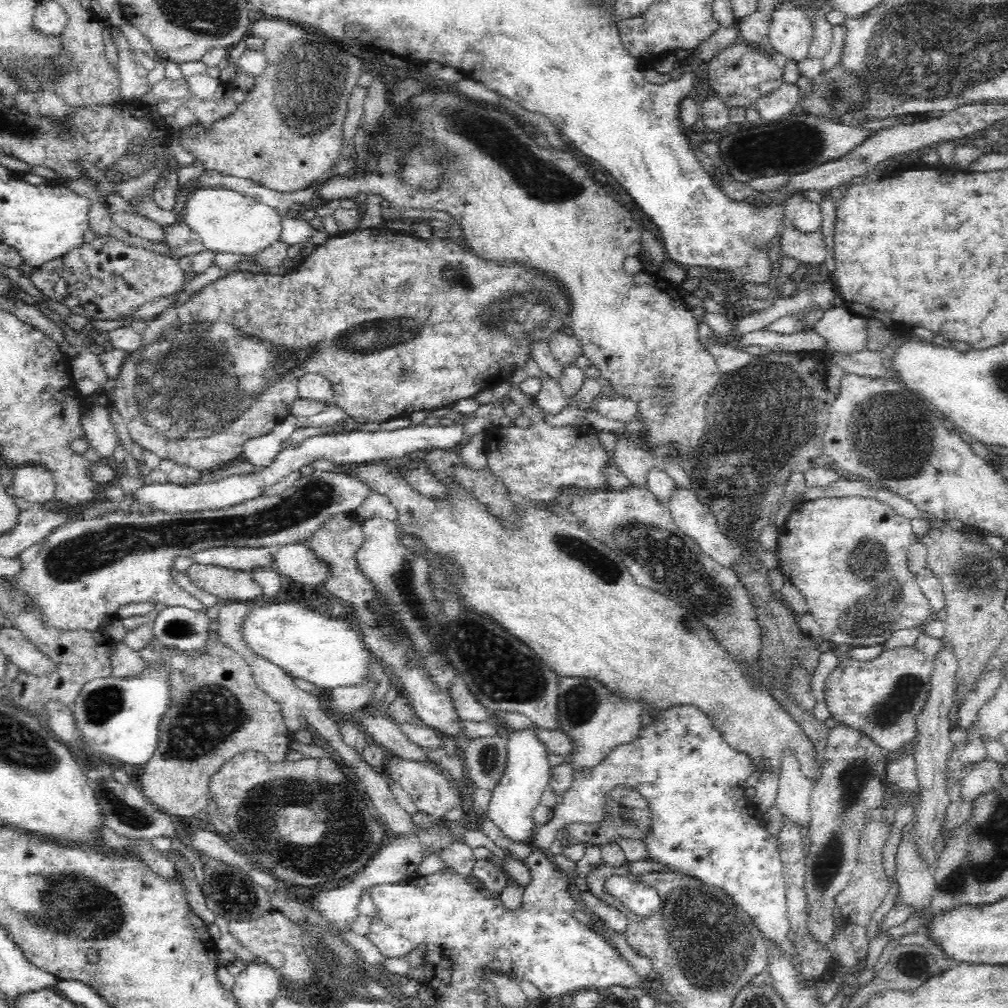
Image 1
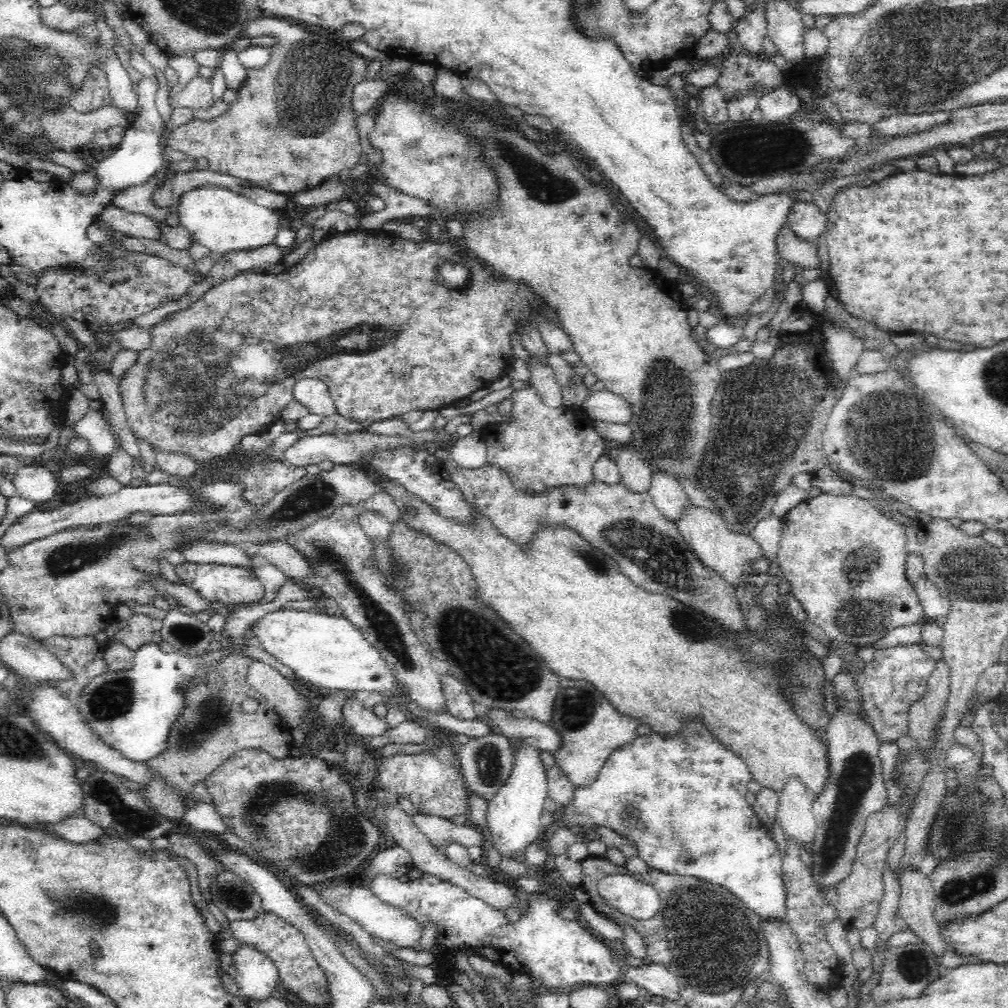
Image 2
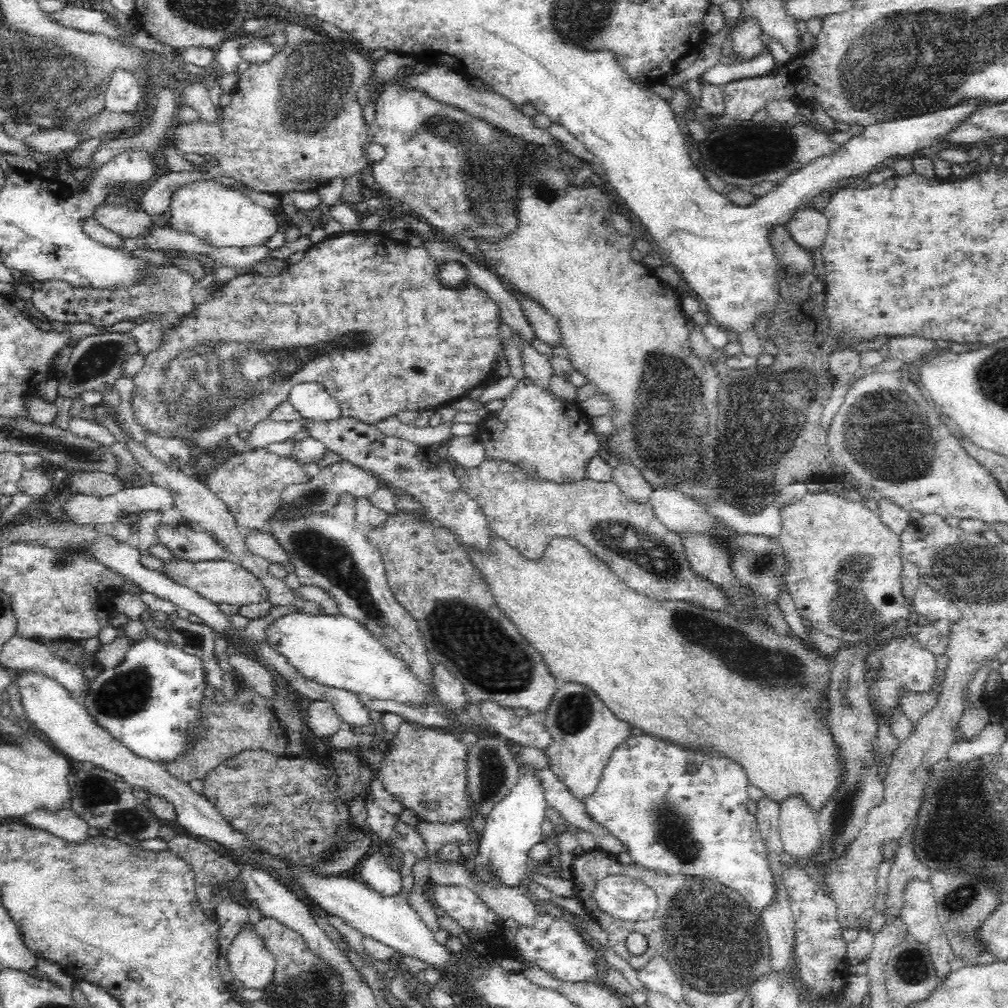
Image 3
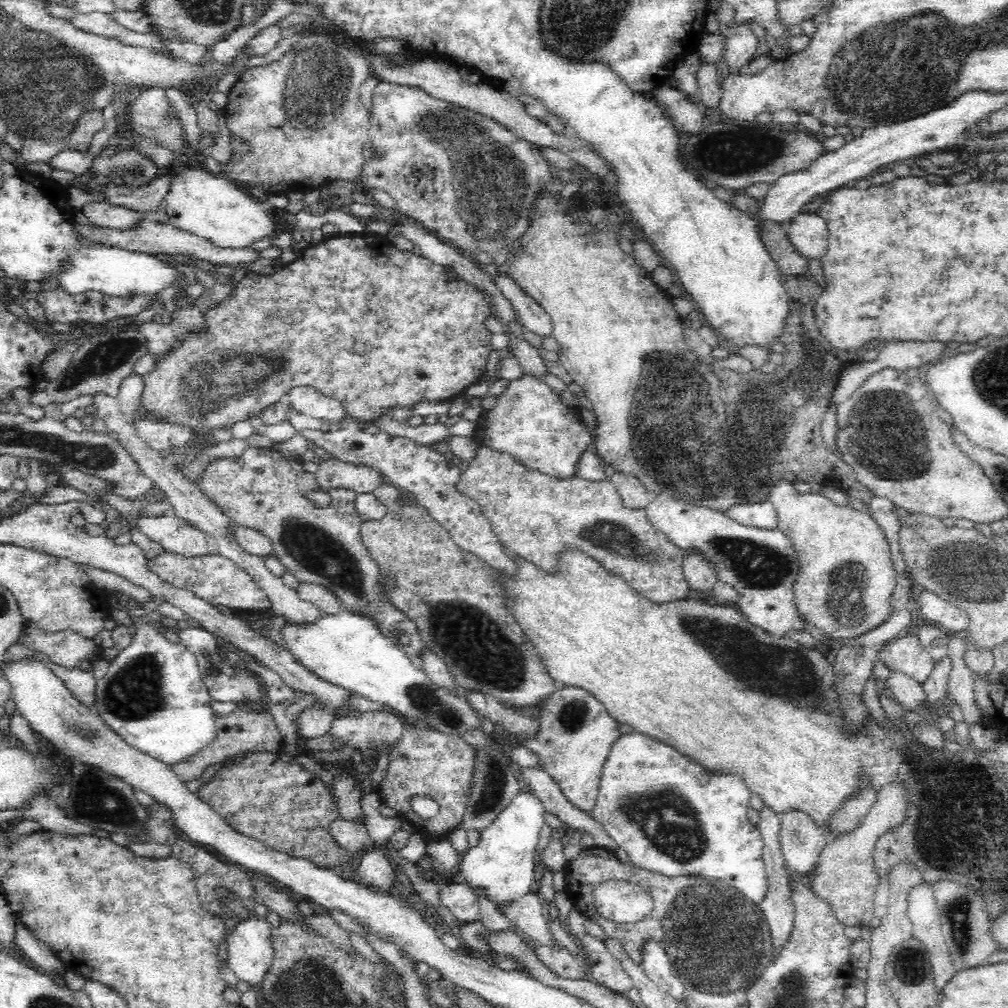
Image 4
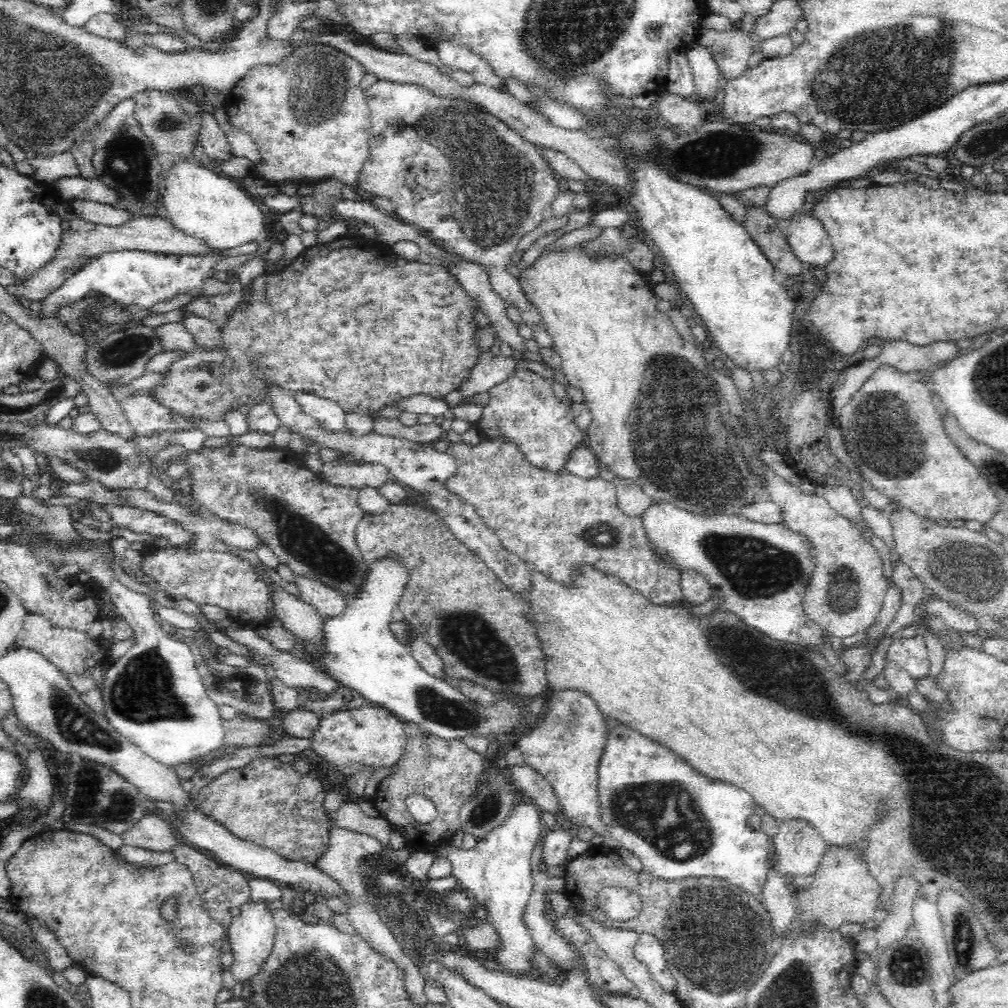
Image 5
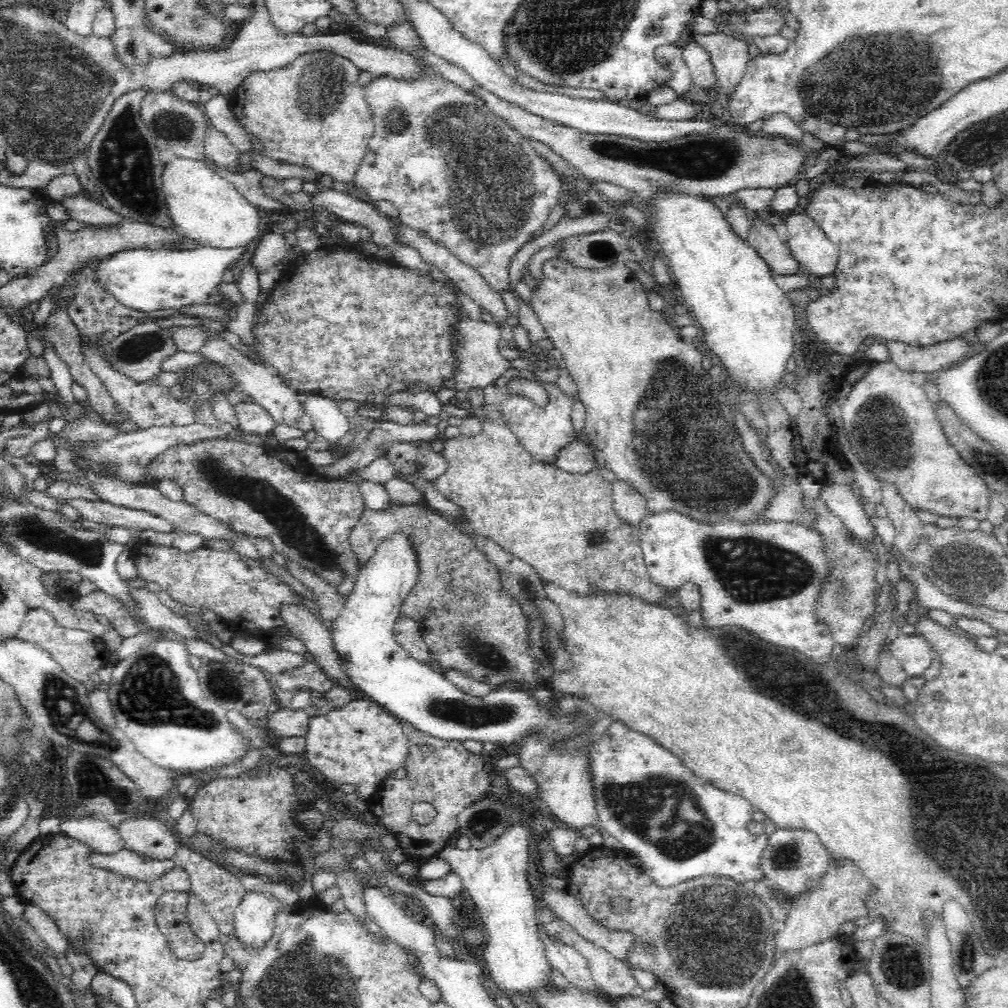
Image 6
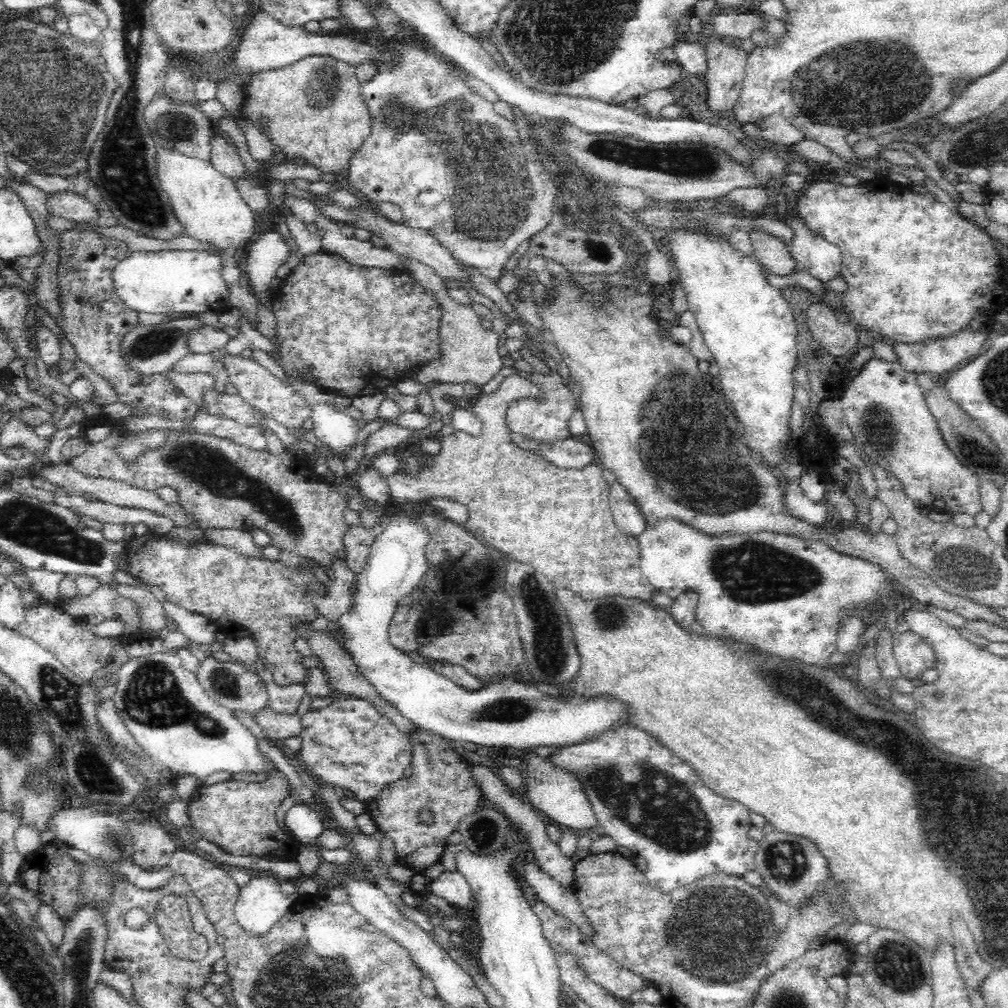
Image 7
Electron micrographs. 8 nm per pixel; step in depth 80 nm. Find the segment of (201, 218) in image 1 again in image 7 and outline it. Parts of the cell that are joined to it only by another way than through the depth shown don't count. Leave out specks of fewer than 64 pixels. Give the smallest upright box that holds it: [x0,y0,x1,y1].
[158,152,256,251]

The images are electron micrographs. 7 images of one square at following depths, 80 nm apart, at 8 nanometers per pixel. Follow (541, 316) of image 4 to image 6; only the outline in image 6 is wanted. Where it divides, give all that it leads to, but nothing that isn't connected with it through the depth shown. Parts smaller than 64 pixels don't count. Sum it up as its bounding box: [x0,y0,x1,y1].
[354,63,561,293]

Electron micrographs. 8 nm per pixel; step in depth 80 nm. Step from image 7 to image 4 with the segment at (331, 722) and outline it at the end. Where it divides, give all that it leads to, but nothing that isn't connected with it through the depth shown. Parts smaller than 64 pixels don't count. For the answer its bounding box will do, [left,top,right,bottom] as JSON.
[328,712,404,759]

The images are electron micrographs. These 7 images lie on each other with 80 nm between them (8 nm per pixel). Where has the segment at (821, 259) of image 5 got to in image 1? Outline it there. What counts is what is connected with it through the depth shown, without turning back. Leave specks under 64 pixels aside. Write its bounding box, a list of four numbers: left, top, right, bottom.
[783,193,823,232]

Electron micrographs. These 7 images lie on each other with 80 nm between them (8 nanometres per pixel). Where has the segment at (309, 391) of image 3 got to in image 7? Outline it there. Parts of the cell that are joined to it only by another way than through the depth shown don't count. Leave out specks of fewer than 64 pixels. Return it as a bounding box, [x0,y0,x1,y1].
[307,402,361,458]

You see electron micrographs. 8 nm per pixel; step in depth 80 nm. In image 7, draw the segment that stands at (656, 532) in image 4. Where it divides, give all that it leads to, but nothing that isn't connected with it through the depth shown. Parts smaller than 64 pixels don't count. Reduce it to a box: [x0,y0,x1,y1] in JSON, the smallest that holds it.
[387,374,656,603]

